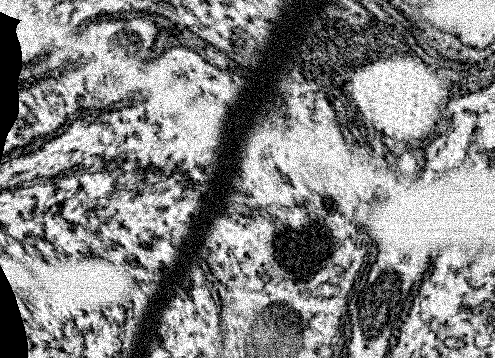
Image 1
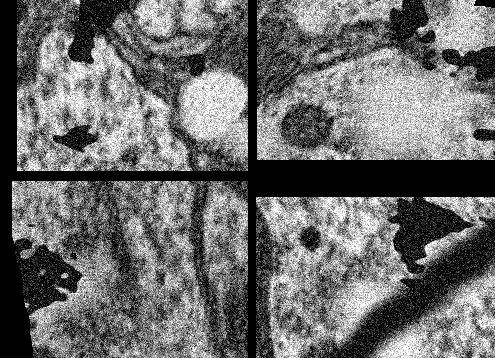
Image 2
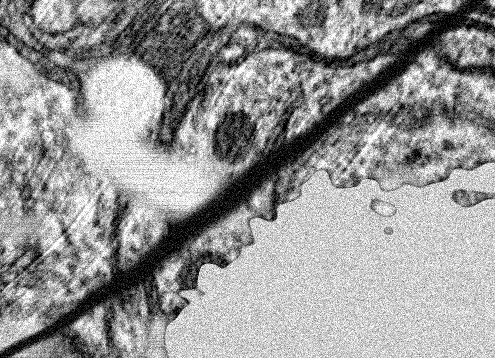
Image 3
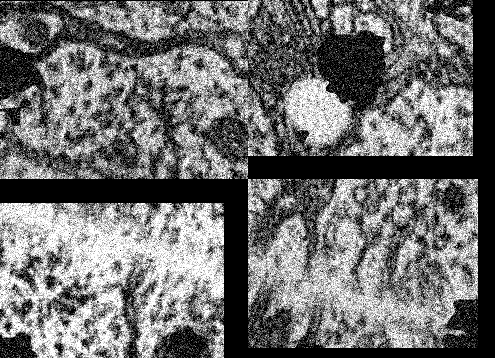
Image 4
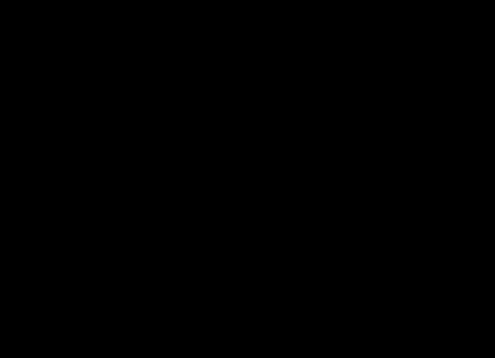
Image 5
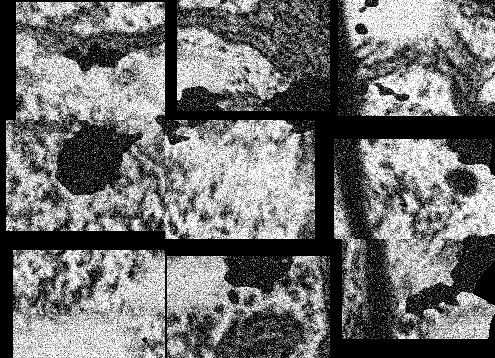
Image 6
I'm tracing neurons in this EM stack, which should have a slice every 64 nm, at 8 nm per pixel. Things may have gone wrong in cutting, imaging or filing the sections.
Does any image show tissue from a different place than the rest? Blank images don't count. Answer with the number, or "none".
none

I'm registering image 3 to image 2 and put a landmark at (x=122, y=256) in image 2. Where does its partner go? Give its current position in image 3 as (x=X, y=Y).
(x=35, y=247)

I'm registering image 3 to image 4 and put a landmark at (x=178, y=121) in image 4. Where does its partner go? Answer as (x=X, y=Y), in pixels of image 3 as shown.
(x=277, y=117)

